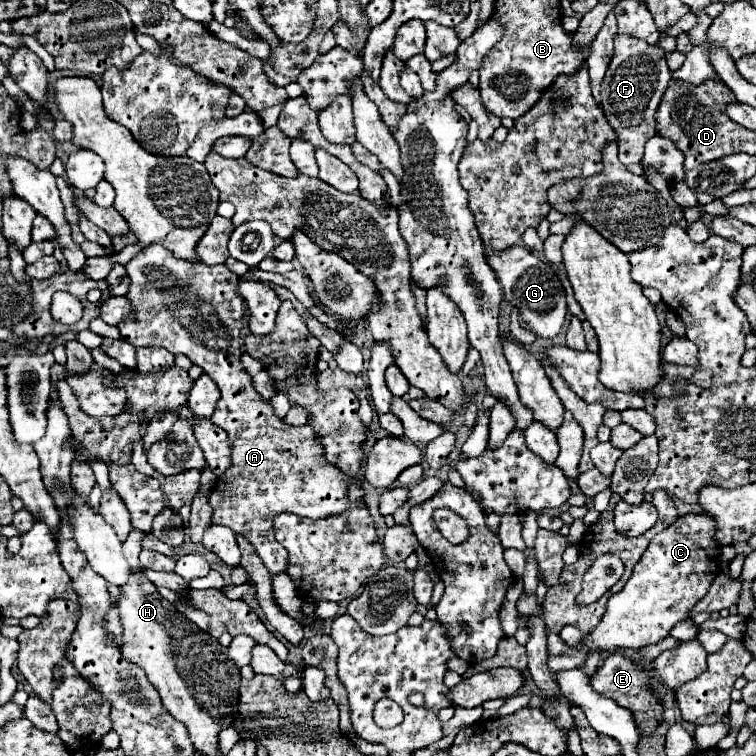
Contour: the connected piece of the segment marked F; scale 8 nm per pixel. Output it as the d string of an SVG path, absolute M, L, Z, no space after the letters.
M621 34L615 38L615 56L605 74L605 82L601 84L601 106L607 122L617 134L619 160L625 166L641 162L645 142L657 134L655 112L669 80L671 70L667 70L665 50L659 44L651 46L645 40Z

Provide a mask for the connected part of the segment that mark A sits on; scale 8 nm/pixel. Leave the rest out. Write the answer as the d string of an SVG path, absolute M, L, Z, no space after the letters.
M159 244L143 248L135 260L127 266L127 276L131 280L127 298L131 302L131 316L121 320L119 332L121 338L135 348L139 346L161 346L171 354L185 354L193 364L201 366L201 370L217 382L221 390L221 398L215 406L211 422L223 428L229 434L233 444L233 466L217 480L211 506L213 506L213 524L229 526L233 532L245 534L249 542L253 542L257 554L263 558L267 570L271 574L285 572L287 566L287 550L276 542L273 531L273 518L281 512L291 512L307 518L325 518L333 514L341 514L349 508L347 474L339 472L335 466L327 464L323 458L323 450L319 442L313 438L313 430L309 426L287 426L273 414L269 402L265 402L253 388L251 376L245 372L241 364L241 328L243 328L243 300L237 294L239 276L235 276L225 264L209 266L201 262L185 262L173 258L169 250Z

